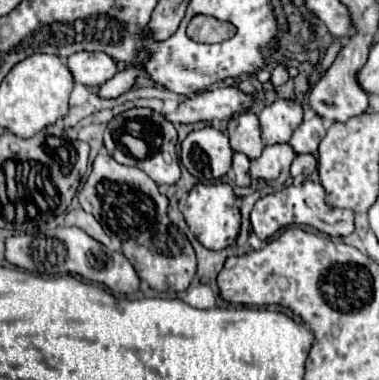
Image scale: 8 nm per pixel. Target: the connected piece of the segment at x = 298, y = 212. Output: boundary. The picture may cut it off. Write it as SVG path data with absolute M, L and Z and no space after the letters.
M306 180L300 186L288 186L280 192L274 192L274 194L268 194L268 196L260 198L252 208L250 222L253 232L256 232L256 236L260 240L268 240L280 228L299 224L310 225L332 237L345 237L354 232L352 210L342 210L342 208L328 206L324 186L320 186L320 182L312 182L312 180Z

